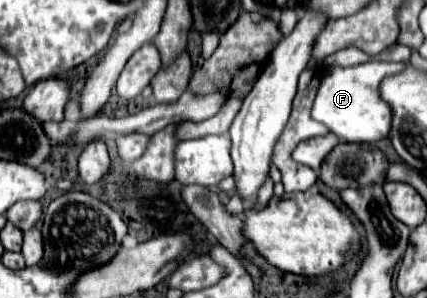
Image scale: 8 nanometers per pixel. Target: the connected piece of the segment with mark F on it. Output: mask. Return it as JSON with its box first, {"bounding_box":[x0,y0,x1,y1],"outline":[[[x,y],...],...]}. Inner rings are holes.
{"bounding_box":[312,63,402,143],"outline":[[[362,63],[352,67],[332,67],[322,77],[312,117],[324,123],[342,143],[376,143],[390,131],[390,107],[380,99],[378,83],[390,73],[402,71],[402,63]]]}

